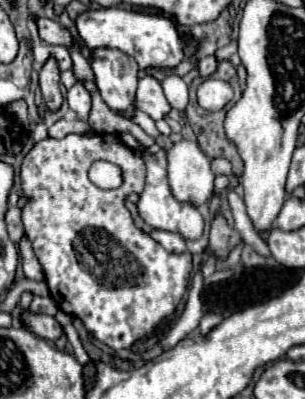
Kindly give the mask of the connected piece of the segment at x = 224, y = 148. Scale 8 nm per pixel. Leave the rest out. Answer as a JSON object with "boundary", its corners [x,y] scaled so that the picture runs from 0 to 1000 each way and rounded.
{"boundary":[[[623,218],[623,258],[610,268],[610,293],[623,318],[636,323],[649,358],[675,388],[695,393],[741,393],[761,409],[767,439],[787,439],[800,424],[800,409],[787,398],[787,383],[761,353],[741,348],[734,333],[734,293],[741,273],[689,283],[649,268],[643,258],[643,218]]]}

